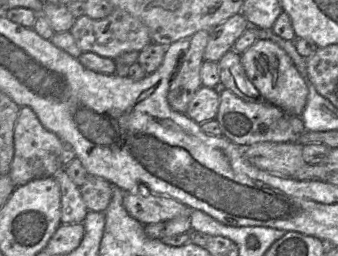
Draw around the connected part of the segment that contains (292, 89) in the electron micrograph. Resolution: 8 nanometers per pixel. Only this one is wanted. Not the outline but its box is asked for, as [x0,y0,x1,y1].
[240,38,308,116]

